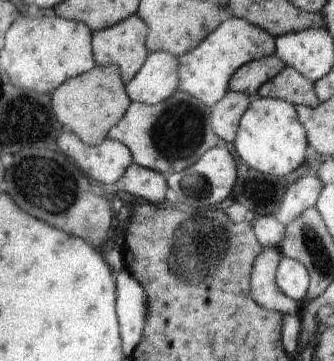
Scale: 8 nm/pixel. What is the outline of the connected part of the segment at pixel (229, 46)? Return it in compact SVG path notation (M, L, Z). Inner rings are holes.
M232 17L221 22L195 49L178 56L178 89L196 97L211 110L227 95L231 76L239 67L274 53L275 38L271 34L244 19Z

